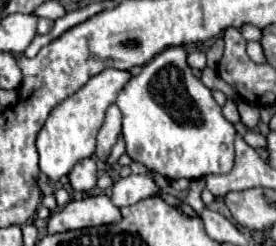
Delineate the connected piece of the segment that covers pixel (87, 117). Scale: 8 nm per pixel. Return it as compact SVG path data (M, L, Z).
M104 69L50 113L36 141L42 173L46 173L52 181L58 181L62 175L68 175L78 161L94 155L96 135L104 123L104 113L116 101L118 91L122 89L122 85L126 85L126 81L130 81L130 77L130 71Z

